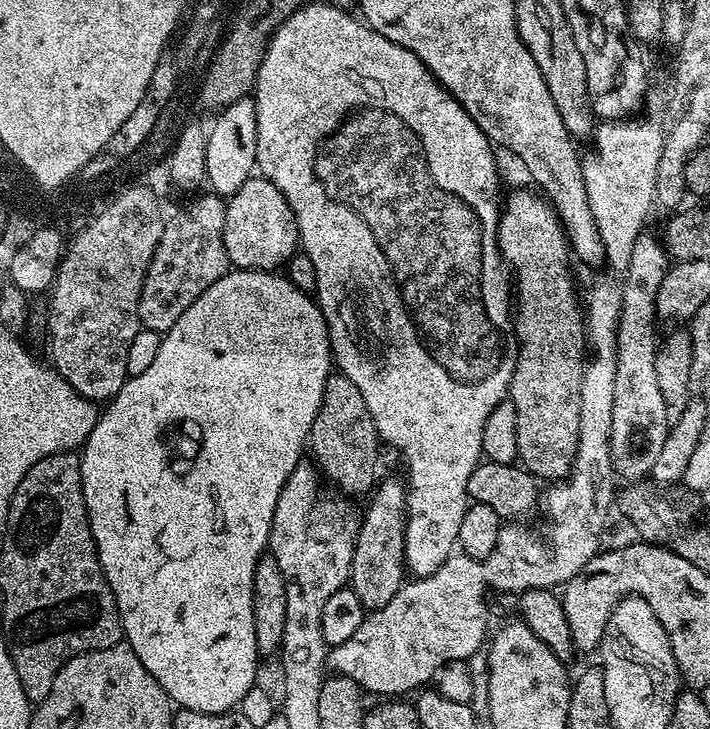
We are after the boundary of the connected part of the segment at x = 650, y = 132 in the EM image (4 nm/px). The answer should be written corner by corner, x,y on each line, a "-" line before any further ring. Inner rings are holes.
625,118
601,123
594,132
596,145
593,146
592,153
585,155
582,160
586,198
590,198
590,210
594,214
594,220
598,222
598,232
602,234
607,267
620,268
619,270
627,269
634,242
645,231
644,219
656,200
658,158
662,158
664,153
665,129
661,125
659,128
652,120
636,119

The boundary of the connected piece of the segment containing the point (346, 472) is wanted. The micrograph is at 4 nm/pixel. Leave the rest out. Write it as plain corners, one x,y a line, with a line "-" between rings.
333,371
326,382
322,406
318,410
318,418
314,418
312,423
310,437
310,452
320,463
319,471
325,477
328,475
341,488
337,489
349,497
359,492
371,493
378,480
376,459
380,456
380,448
382,441
374,426
374,418
370,418
370,410
358,386
354,386
354,382
350,382
343,372

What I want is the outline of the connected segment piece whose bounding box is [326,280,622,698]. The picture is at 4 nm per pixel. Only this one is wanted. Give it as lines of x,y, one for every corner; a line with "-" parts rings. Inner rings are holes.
600,280
588,292
588,308
586,304
586,344
590,349
590,359
584,366
584,377
582,378
582,414
580,415
580,441
578,442
578,450
576,457
572,463
572,471
564,477
563,480
553,483
552,488
543,493
542,496
542,512
548,515
548,528
552,531
552,540
547,540
544,536
539,536
536,532
531,532
530,529
524,528
523,523
508,522
501,527
498,534
497,546
489,556
484,560
476,560
473,557
465,554
453,554
449,556
444,565
441,566
433,576
422,576
413,579
411,582
401,584
398,594
394,594
394,598
390,598
390,602
386,602
386,606
382,606
379,610
372,610
365,615
362,626
358,626
358,630
354,630
353,636
346,638
346,642
341,644
334,644
329,647
326,657
326,664
333,673
341,676
348,676
354,681
368,683
367,691
369,693
377,692
377,697
380,698
400,698
405,694
403,692
415,693
417,690
423,689
424,684
428,679
430,681
437,675
445,664
450,663
452,660
469,661
475,652
481,651
485,647
486,637
489,635
490,627
488,628
488,591
491,588
497,588
500,592
512,592
515,588
517,590
525,590
532,588
546,588
555,589
557,586
563,586
569,580
573,580
576,575
582,570
582,566
586,566
586,562
590,562
590,558
594,558
597,552
601,551
602,544
600,544
600,535
604,532
604,519
608,516
608,507
613,507
614,504
614,488
612,492
612,480
614,481
614,473
612,470
612,455
610,454
610,430
612,429
612,411
614,410
614,374
618,374
618,350
616,349
616,331
620,325
620,311
622,310
622,298
620,293
622,291
621,285
616,284
612,280

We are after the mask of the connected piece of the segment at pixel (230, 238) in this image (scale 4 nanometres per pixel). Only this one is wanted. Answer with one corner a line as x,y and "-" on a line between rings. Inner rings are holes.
253,175
234,195
227,197
224,209
224,245
228,263
236,270
271,272
287,265
288,259
298,250
300,231
292,208
282,190
263,175

